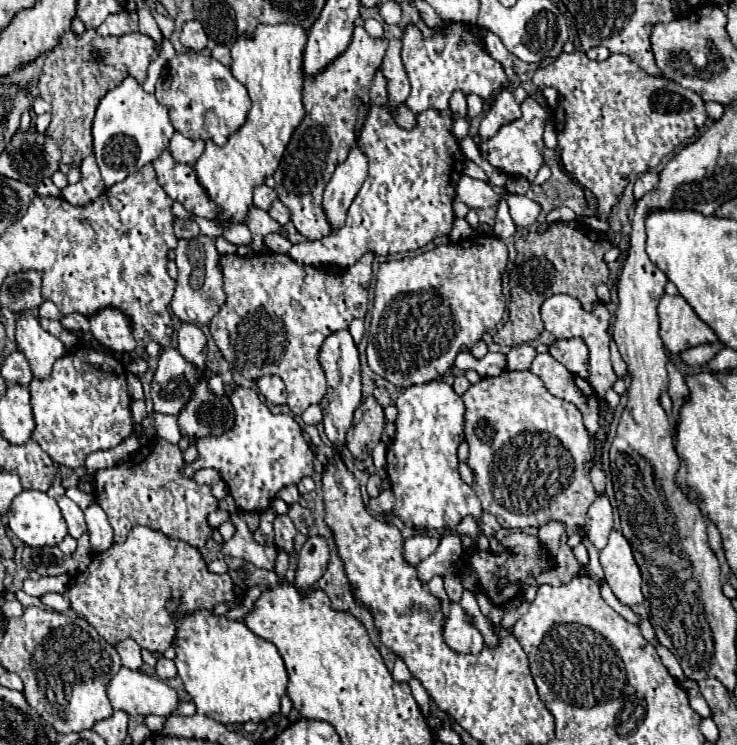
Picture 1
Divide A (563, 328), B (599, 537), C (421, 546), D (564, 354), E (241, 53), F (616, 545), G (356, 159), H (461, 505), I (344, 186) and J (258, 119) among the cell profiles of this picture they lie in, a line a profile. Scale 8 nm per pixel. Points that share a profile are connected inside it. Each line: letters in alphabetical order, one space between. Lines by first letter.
A
B
C
D
E J
F
G I
H

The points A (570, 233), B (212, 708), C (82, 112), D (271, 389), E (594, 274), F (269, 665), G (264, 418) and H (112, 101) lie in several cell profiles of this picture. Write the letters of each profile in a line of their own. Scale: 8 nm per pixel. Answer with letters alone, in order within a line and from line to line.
A E
B F
C
D
G
H

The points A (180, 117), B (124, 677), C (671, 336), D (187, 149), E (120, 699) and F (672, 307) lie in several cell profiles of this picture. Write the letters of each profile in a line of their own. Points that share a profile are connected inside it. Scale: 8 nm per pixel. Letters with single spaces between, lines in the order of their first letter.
A
B E
C F
D

